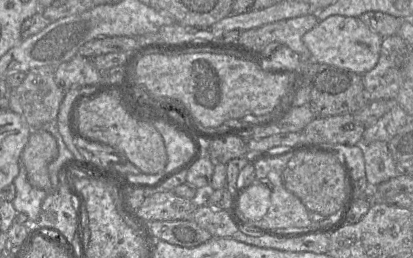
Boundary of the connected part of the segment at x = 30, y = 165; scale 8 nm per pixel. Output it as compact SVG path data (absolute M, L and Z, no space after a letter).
M33 129L21 152L27 180L35 188L49 191L51 180L48 165L57 158L58 145L52 134L44 129Z

